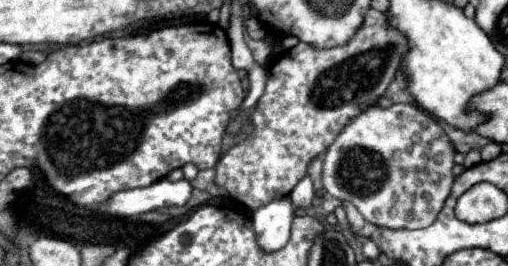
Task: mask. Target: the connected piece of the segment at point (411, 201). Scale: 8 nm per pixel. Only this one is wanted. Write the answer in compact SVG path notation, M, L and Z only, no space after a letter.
M394 103L386 109L370 105L350 119L350 123L338 133L336 141L326 149L322 185L332 197L352 203L368 223L388 229L424 229L436 221L446 197L450 195L454 181L452 167L454 151L436 119L428 117L410 103Z

